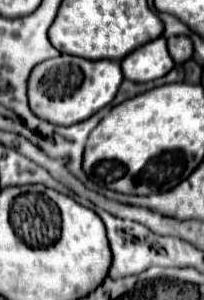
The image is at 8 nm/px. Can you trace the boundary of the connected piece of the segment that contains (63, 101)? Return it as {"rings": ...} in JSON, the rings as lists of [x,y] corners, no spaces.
{"rings":[[[59,55],[41,61],[29,73],[27,97],[31,111],[53,125],[75,125],[89,119],[93,113],[109,105],[123,81],[123,73],[117,61],[89,61],[73,55]]]}

